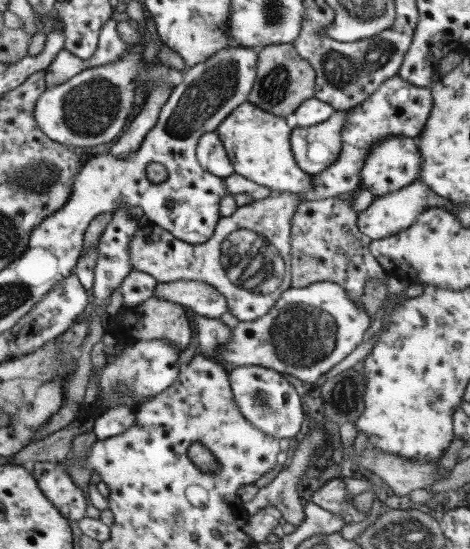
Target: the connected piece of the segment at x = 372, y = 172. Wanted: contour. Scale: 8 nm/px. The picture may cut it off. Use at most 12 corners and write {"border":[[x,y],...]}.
{"border":[[389,137],[361,167],[375,197],[419,179],[417,139]]}

